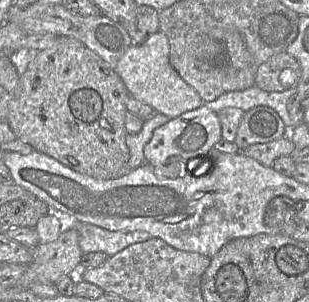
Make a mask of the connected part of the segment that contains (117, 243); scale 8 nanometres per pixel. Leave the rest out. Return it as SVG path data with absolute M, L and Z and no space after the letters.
M76 222L79 233L79 247L83 253L103 252L108 257L122 251L129 245L144 242L152 236L145 231L109 231L85 222Z

